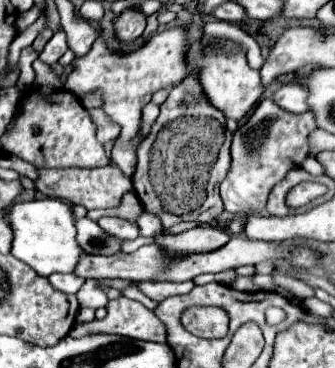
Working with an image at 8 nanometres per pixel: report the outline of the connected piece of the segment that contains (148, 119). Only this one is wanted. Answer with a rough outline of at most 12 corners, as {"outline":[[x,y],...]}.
{"outline":[[148,103],[142,111],[142,139],[158,117],[158,105]]}

